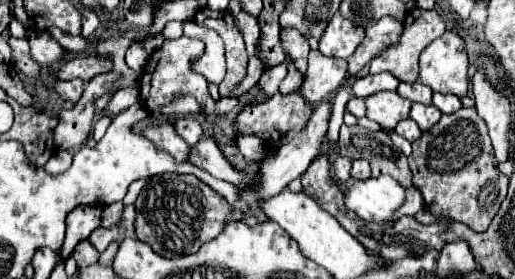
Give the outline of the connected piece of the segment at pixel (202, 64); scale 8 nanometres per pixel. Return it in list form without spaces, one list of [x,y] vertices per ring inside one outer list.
[[[194,20],[184,22],[184,34],[190,38],[200,38],[204,42],[204,54],[192,64],[192,70],[202,74],[206,80],[220,84],[226,74],[226,58],[224,58],[224,44],[222,38],[208,28],[198,26]]]

